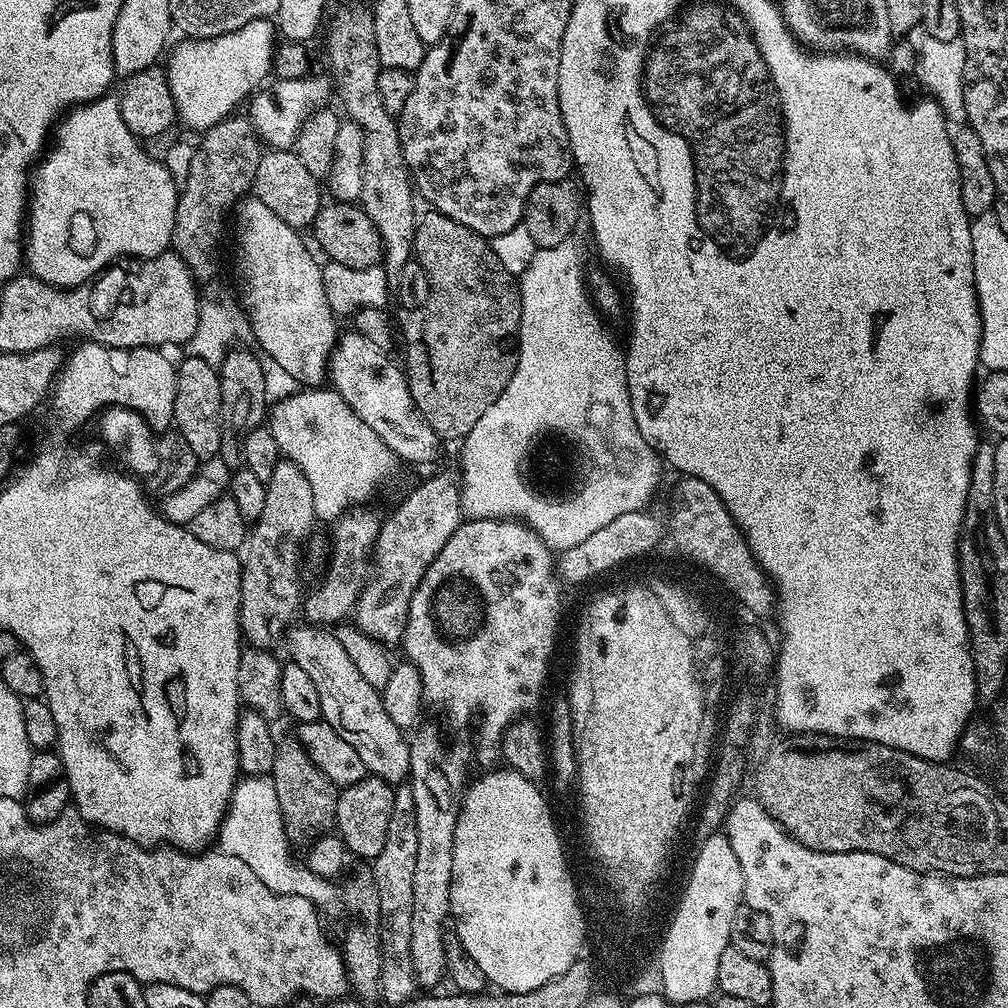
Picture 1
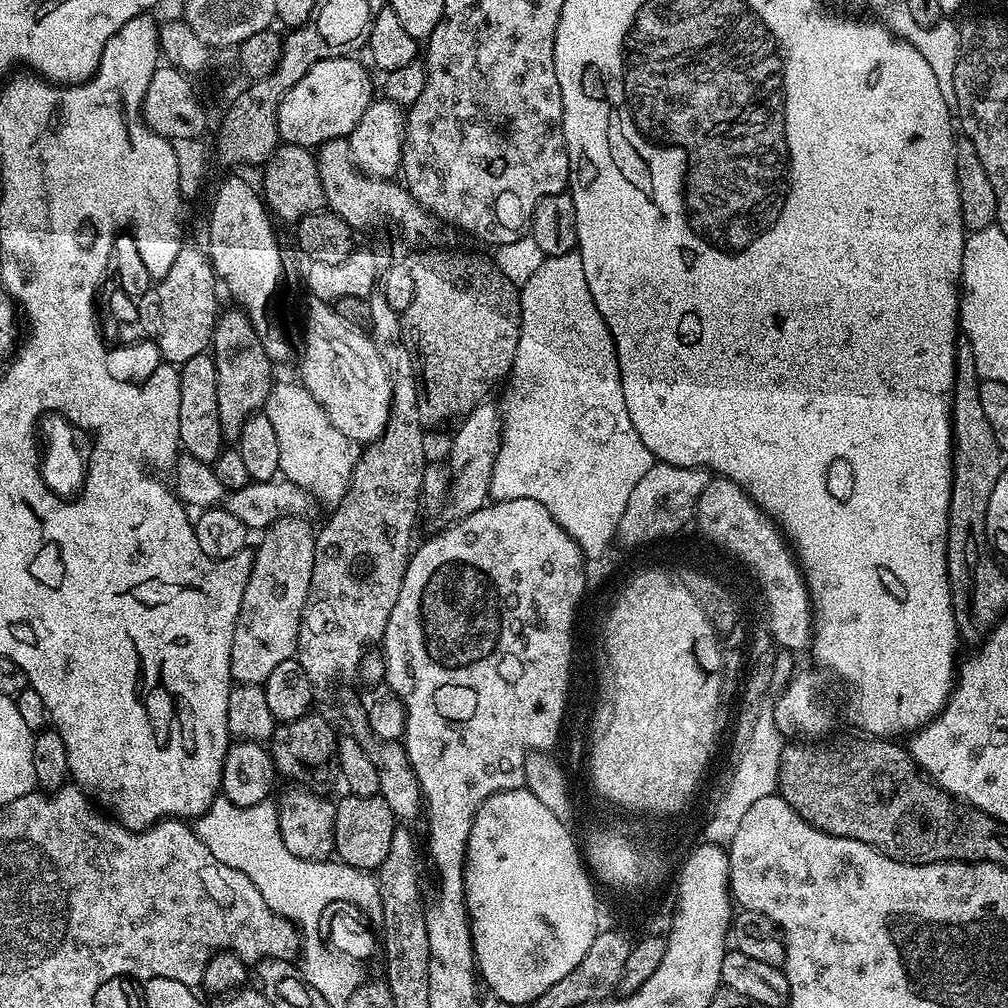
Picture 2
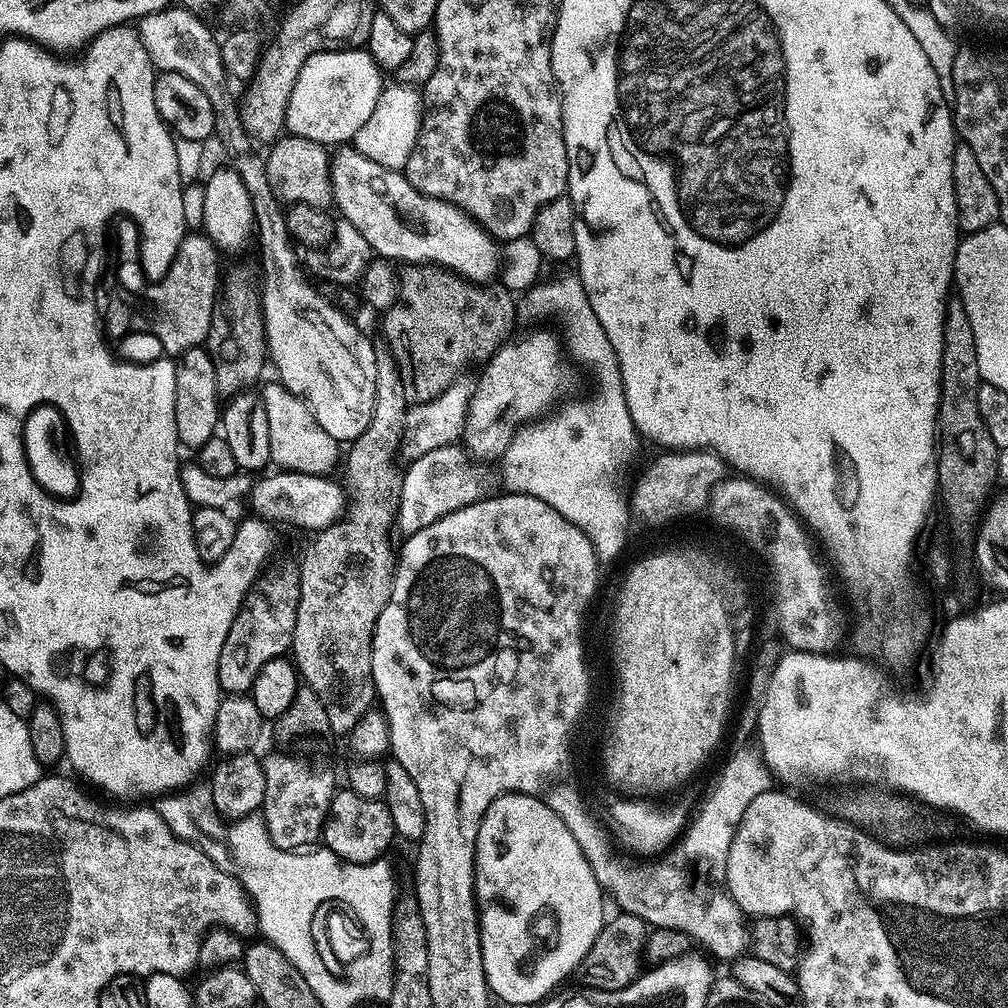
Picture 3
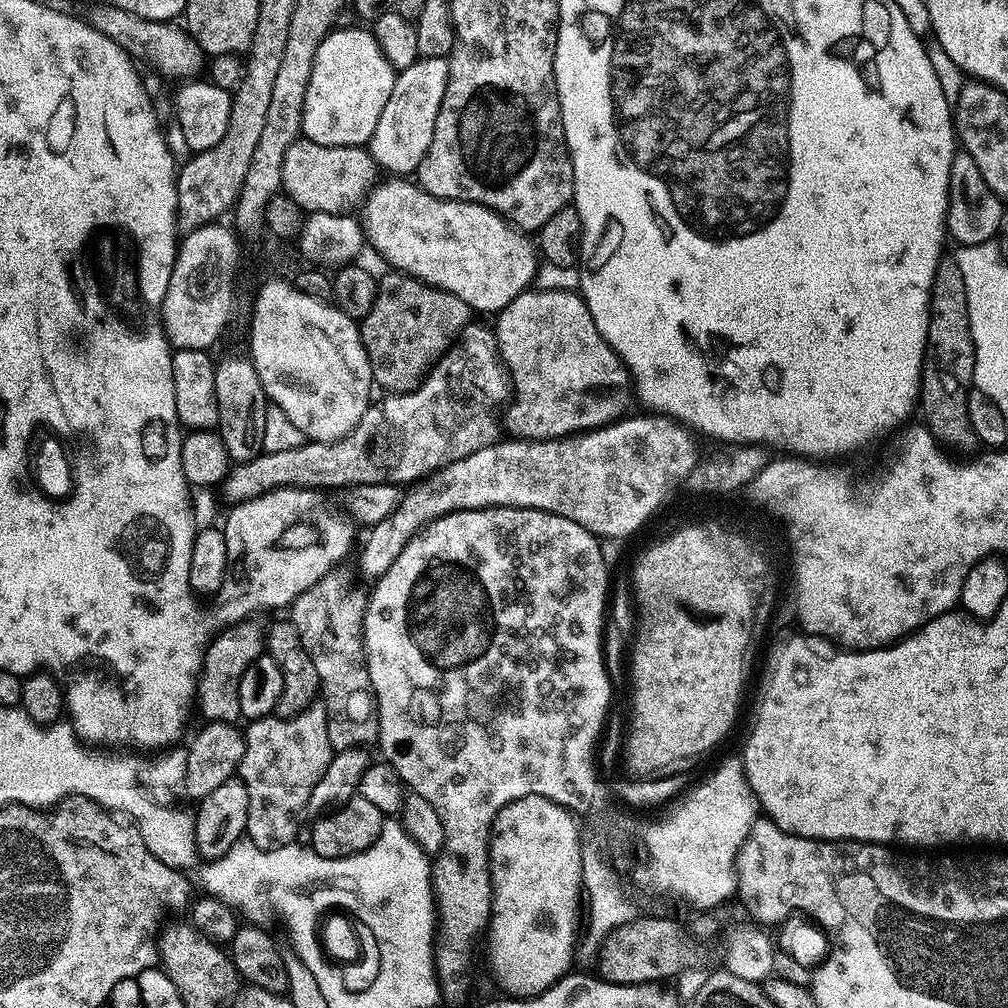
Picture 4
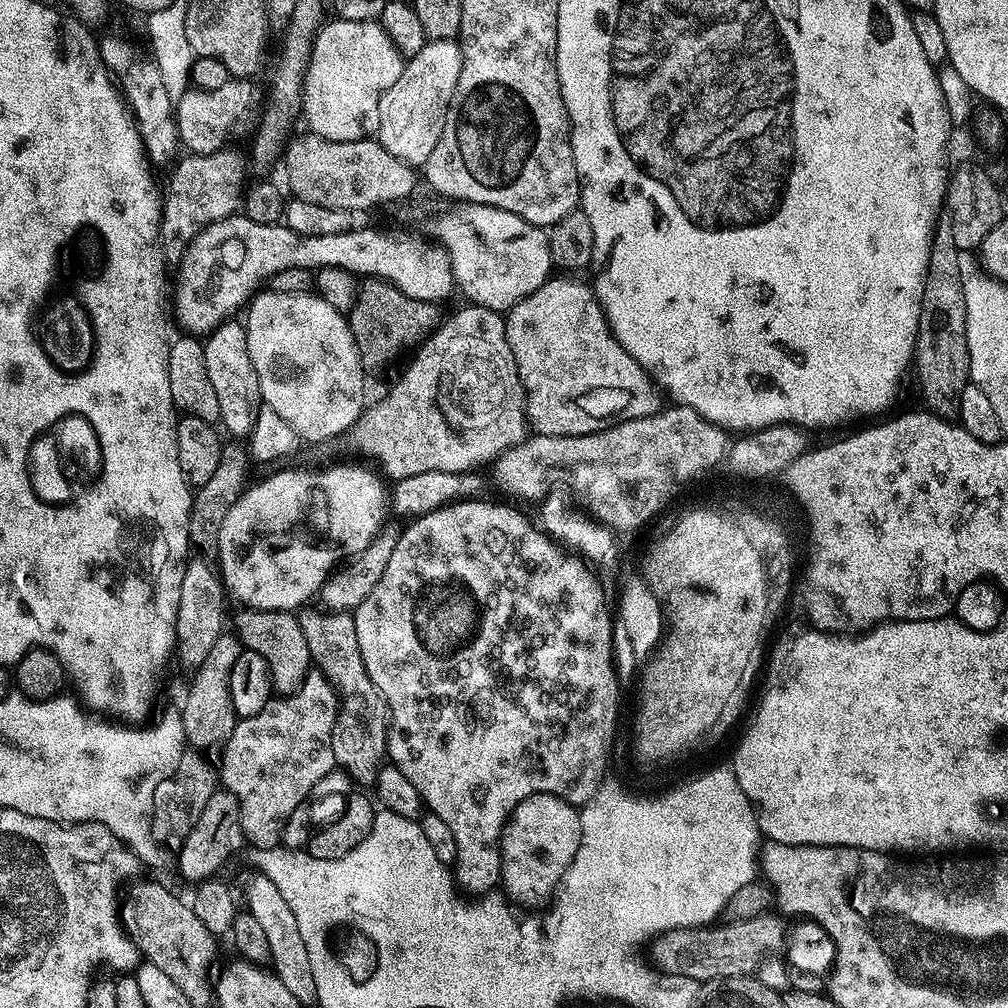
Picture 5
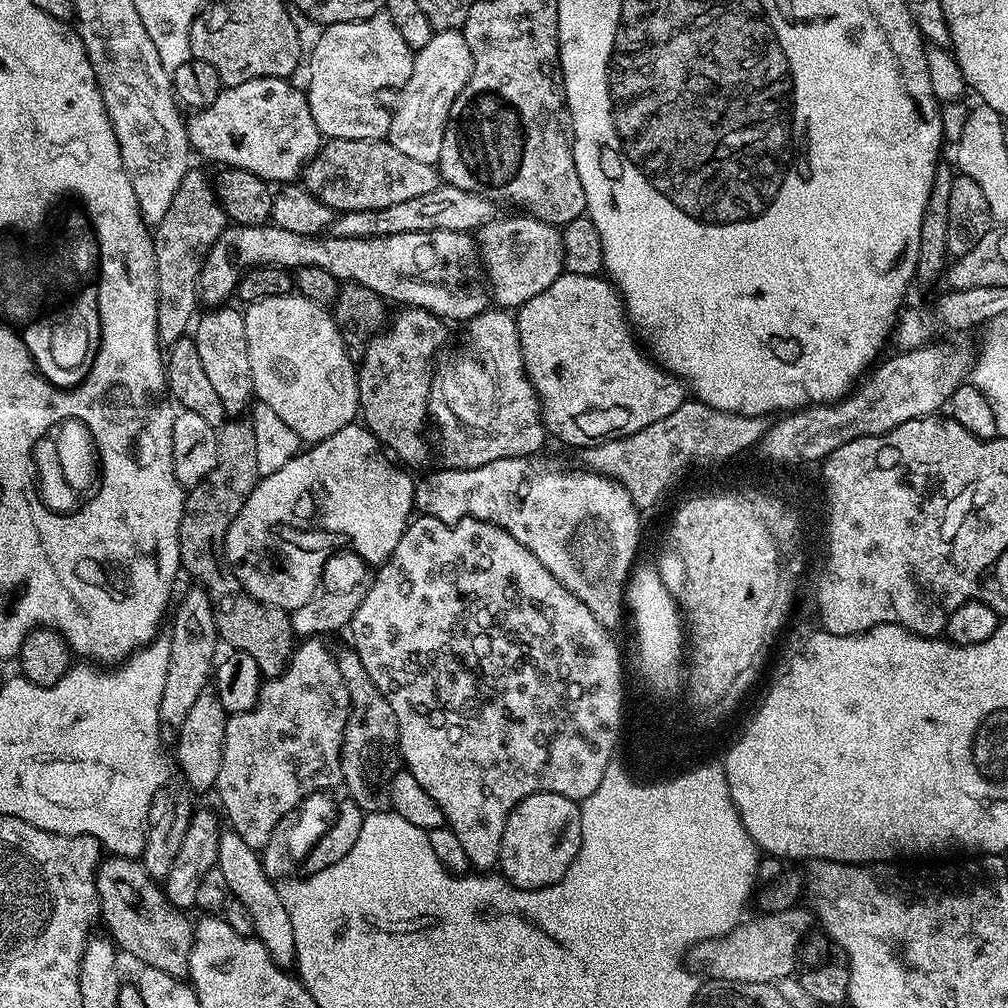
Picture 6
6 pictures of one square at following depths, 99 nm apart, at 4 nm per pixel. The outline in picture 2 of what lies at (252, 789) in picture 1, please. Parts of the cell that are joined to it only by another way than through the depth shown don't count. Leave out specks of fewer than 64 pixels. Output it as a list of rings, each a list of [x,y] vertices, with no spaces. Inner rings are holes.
[[[217,795],[213,800],[207,812],[201,816],[195,817],[194,831],[199,840],[206,846],[210,846],[210,854],[218,858],[218,862],[226,862],[226,866],[234,866],[234,870],[242,870],[258,886],[266,906],[274,910],[280,916],[286,917],[292,921],[298,929],[298,935],[302,941],[298,953],[298,967],[303,975],[304,981],[314,990],[320,989],[320,950],[328,950],[327,942],[324,940],[324,932],[316,927],[321,927],[321,909],[326,907],[327,903],[336,901],[336,896],[346,896],[346,902],[354,902],[359,911],[374,914],[374,922],[382,921],[382,898],[380,897],[380,888],[376,884],[375,875],[372,872],[362,872],[358,868],[351,868],[348,864],[341,864],[335,859],[326,860],[303,860],[290,850],[282,842],[282,834],[278,830],[278,814],[276,813],[276,804],[265,802],[263,804],[254,804],[252,806],[238,806],[230,802],[223,796]]]

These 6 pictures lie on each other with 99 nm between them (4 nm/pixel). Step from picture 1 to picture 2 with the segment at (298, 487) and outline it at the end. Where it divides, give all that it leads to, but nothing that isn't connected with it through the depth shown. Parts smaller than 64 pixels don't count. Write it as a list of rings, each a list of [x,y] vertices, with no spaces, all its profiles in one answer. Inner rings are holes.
[[[289,515],[279,517],[268,528],[264,529],[260,537],[260,545],[255,545],[254,555],[252,557],[252,569],[250,570],[250,578],[246,582],[246,590],[242,594],[242,606],[238,610],[238,618],[234,626],[234,638],[230,642],[230,674],[236,684],[258,684],[263,685],[266,678],[270,678],[271,671],[274,666],[279,666],[281,662],[293,659],[296,655],[296,643],[298,642],[298,630],[300,629],[300,619],[302,618],[302,610],[306,606],[306,594],[310,594],[310,574],[314,570],[314,546],[316,545],[316,537],[314,528],[307,524],[303,515]]]

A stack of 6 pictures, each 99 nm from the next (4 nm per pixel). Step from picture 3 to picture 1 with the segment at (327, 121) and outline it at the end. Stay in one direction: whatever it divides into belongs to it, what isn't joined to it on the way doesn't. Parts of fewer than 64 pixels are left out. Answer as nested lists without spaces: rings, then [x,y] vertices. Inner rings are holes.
[[[312,74],[301,80],[277,79],[273,88],[265,87],[252,93],[246,104],[246,115],[252,121],[252,128],[256,131],[257,137],[269,149],[291,149],[296,143],[300,127],[308,121],[313,111],[328,104],[328,95],[333,95],[334,88],[329,77],[325,76]]]

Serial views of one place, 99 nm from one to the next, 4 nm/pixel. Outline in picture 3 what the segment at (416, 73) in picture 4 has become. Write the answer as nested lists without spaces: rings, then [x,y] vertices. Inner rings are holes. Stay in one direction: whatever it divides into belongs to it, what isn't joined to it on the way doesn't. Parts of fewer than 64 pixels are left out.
[[[392,82],[389,88],[388,85],[381,87],[374,114],[370,114],[370,118],[366,118],[366,126],[358,130],[354,147],[366,154],[366,158],[378,162],[378,166],[402,170],[418,142],[425,107],[419,87],[399,82]]]

